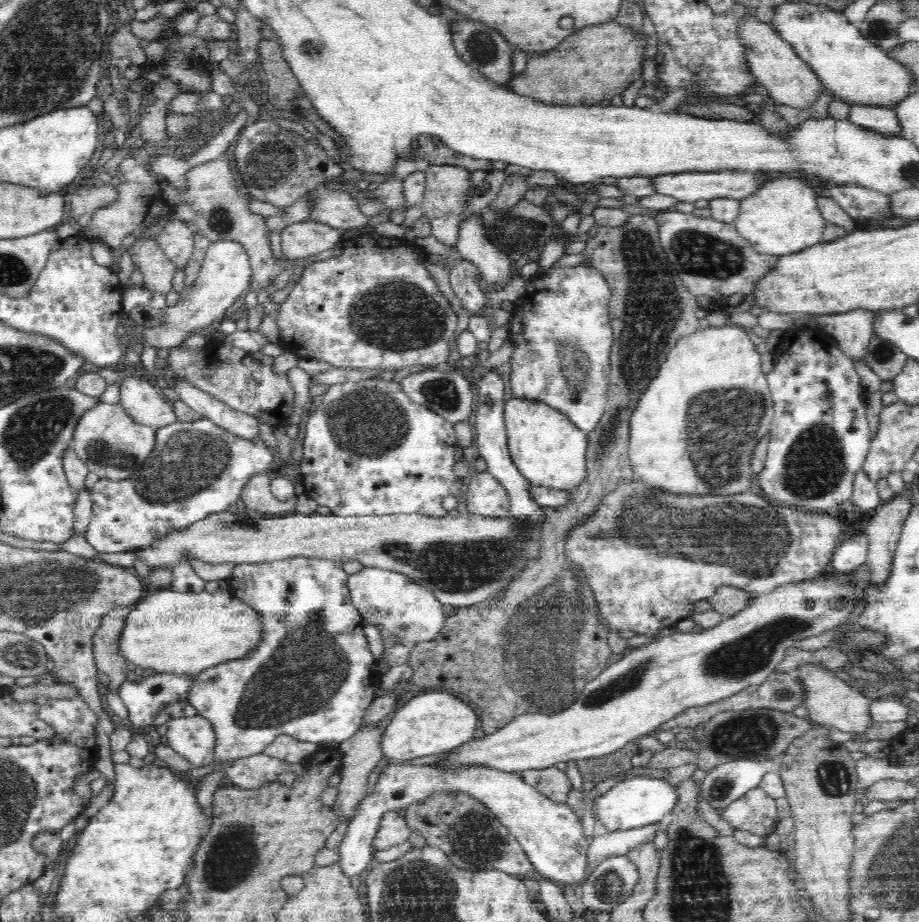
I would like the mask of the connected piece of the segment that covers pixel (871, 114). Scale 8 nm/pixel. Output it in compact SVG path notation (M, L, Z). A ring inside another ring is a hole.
M850 106L849 121L869 131L884 135L900 135L901 126L894 110L884 106Z

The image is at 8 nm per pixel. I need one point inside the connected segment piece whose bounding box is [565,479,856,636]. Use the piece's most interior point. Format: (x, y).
(647, 555)

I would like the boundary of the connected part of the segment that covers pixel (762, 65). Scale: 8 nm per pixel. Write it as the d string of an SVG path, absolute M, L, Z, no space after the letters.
M746 17L740 25L740 43L747 50L746 63L749 71L755 76L756 82L767 89L775 103L806 110L815 104L820 98L819 94L825 90L808 63L768 23L756 17Z

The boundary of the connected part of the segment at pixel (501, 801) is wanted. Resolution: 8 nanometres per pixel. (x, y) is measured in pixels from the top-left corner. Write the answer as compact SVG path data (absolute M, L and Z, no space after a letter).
M402 761L394 764L386 764L383 773L379 776L379 781L375 784L375 791L364 796L364 800L358 804L356 812L347 824L347 831L339 846L338 866L348 878L356 878L362 872L370 869L373 864L372 842L380 828L382 817L390 811L403 811L408 805L418 801L425 801L434 793L466 793L477 801L484 803L498 817L498 820L512 833L514 838L521 844L523 851L533 864L533 868L542 877L562 883L572 885L577 880L585 878L587 870L587 852L589 838L586 838L582 831L582 825L575 812L570 806L564 803L557 803L544 796L539 790L530 786L519 773L504 772L487 766L437 766L435 765L402 765Z

